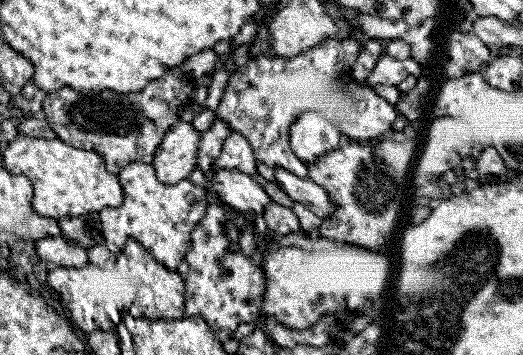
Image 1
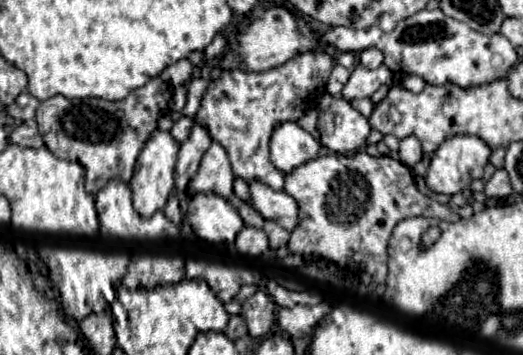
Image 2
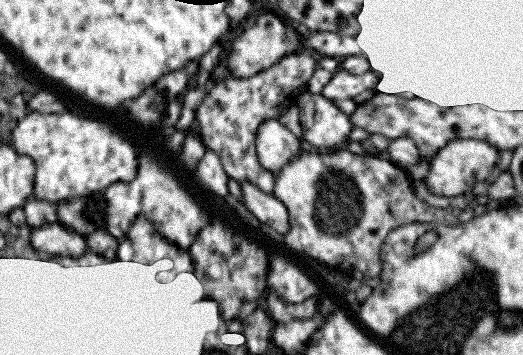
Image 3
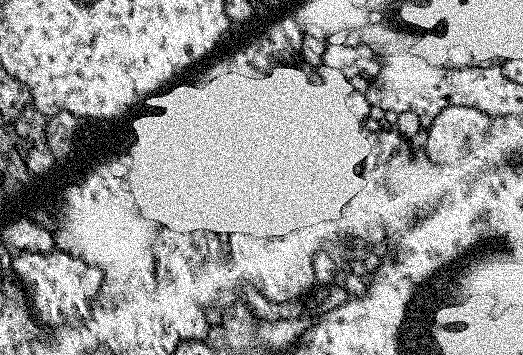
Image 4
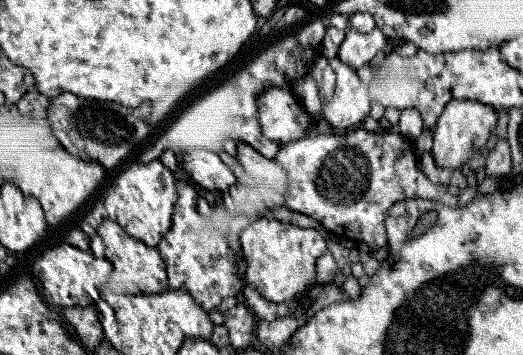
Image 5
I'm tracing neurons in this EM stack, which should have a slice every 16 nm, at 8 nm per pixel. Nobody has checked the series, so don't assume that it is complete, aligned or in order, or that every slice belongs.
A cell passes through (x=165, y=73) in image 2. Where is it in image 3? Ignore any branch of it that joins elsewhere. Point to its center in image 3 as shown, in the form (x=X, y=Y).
(x=175, y=84)

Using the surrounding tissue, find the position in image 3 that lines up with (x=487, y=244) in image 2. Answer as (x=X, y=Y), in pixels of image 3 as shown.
(x=486, y=246)

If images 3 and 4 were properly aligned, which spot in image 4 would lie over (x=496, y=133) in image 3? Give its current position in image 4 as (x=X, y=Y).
(x=485, y=101)

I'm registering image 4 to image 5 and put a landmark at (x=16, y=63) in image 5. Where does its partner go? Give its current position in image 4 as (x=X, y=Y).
(x=13, y=77)

